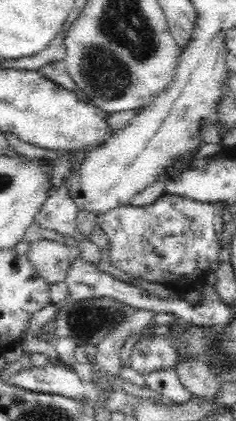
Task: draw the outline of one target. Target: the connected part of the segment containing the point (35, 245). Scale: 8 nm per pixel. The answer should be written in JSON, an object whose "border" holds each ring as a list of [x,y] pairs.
{"border":[[[41,239],[30,242],[25,255],[37,275],[47,284],[53,284],[67,278],[70,262],[80,255],[78,252],[76,247]]]}

